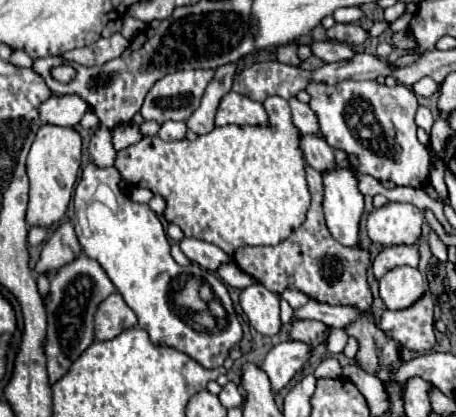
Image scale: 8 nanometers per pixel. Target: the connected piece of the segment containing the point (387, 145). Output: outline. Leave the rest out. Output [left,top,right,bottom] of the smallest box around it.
[307,80,439,200]

